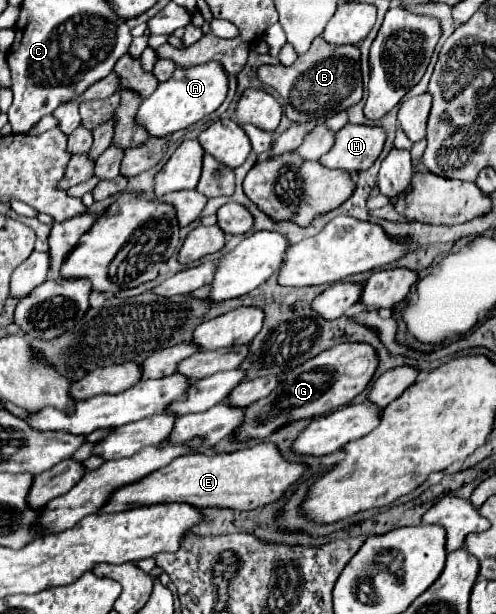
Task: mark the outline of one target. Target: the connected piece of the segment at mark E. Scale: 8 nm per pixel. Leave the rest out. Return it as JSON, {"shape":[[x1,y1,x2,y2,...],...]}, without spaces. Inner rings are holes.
{"shape":[[264,442,230,454,184,454,172,460,168,466,154,470,146,478,116,490,100,512,120,512,134,506,158,502,188,502,198,508,218,506,234,510,254,510,280,500,284,492,304,476,306,470,308,464,288,462,278,446,272,442]]}

